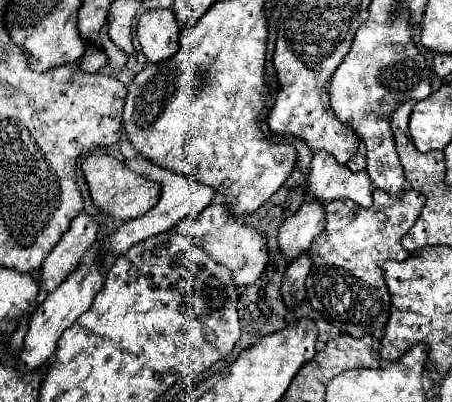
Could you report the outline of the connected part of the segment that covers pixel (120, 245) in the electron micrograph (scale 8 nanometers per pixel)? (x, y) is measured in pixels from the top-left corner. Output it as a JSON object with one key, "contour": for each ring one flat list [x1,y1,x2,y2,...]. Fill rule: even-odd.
{"contour":[[129,158,125,160,127,166,131,166,131,170,137,170,139,174,145,174,145,178,149,176,151,180,159,182,161,184,161,198,157,202,157,206,153,210,149,210,145,216,139,216,135,220,129,220,125,222,119,230,115,230,109,238,105,238,103,242,103,248,105,254,107,252,115,252,115,254,125,254,133,244,141,242,141,240,147,240,151,238,151,234,159,234,159,232,165,232,165,230,171,230,175,228,183,218,189,218,189,216,197,216,203,208,207,208,215,196,215,188,211,186,205,186,201,182,193,182,191,178,187,178,185,174,175,174,175,172,169,172,165,168,159,168,155,166,153,162,149,162,147,158]]}

